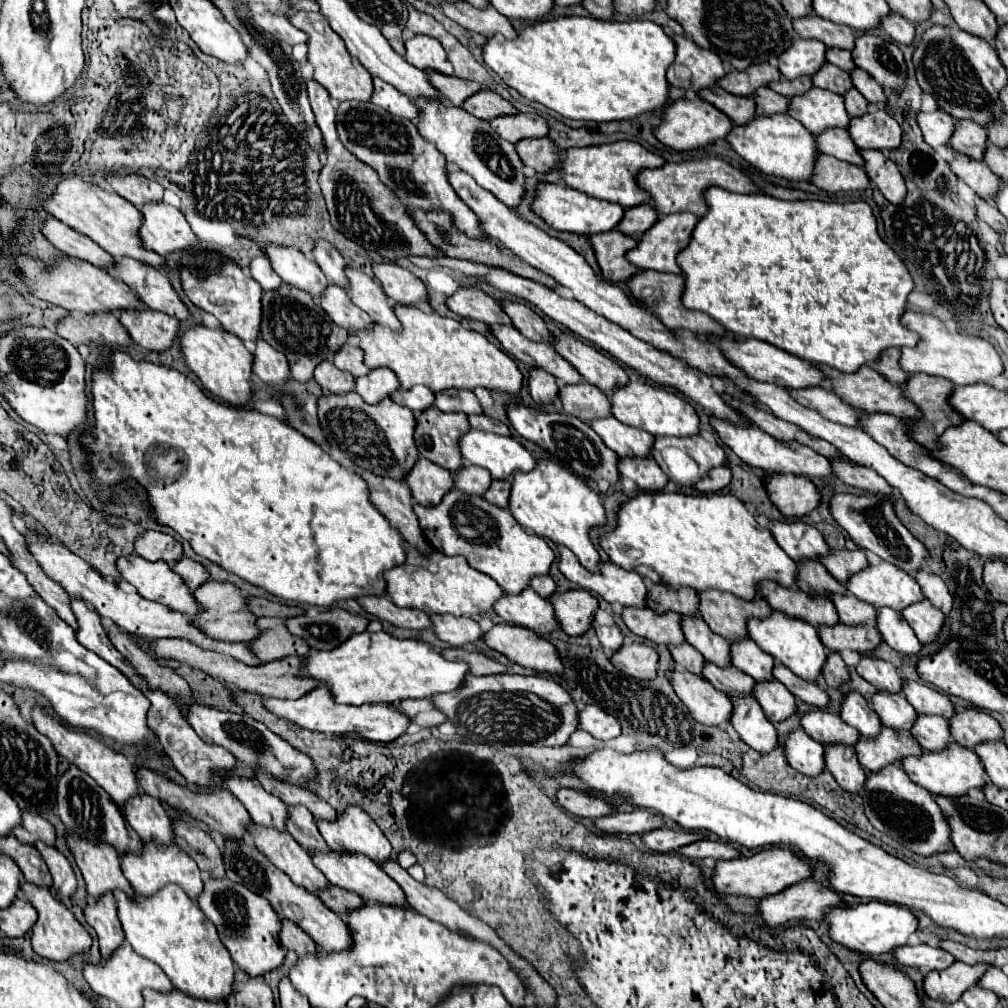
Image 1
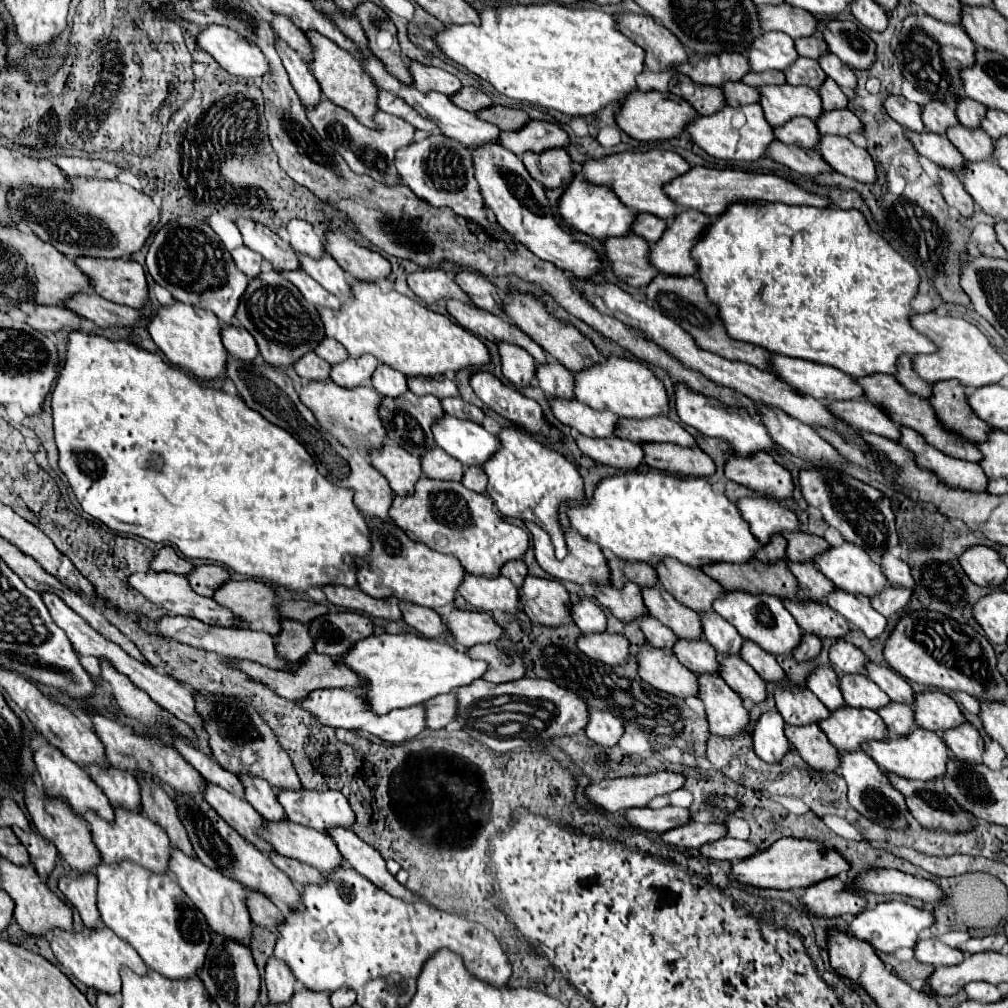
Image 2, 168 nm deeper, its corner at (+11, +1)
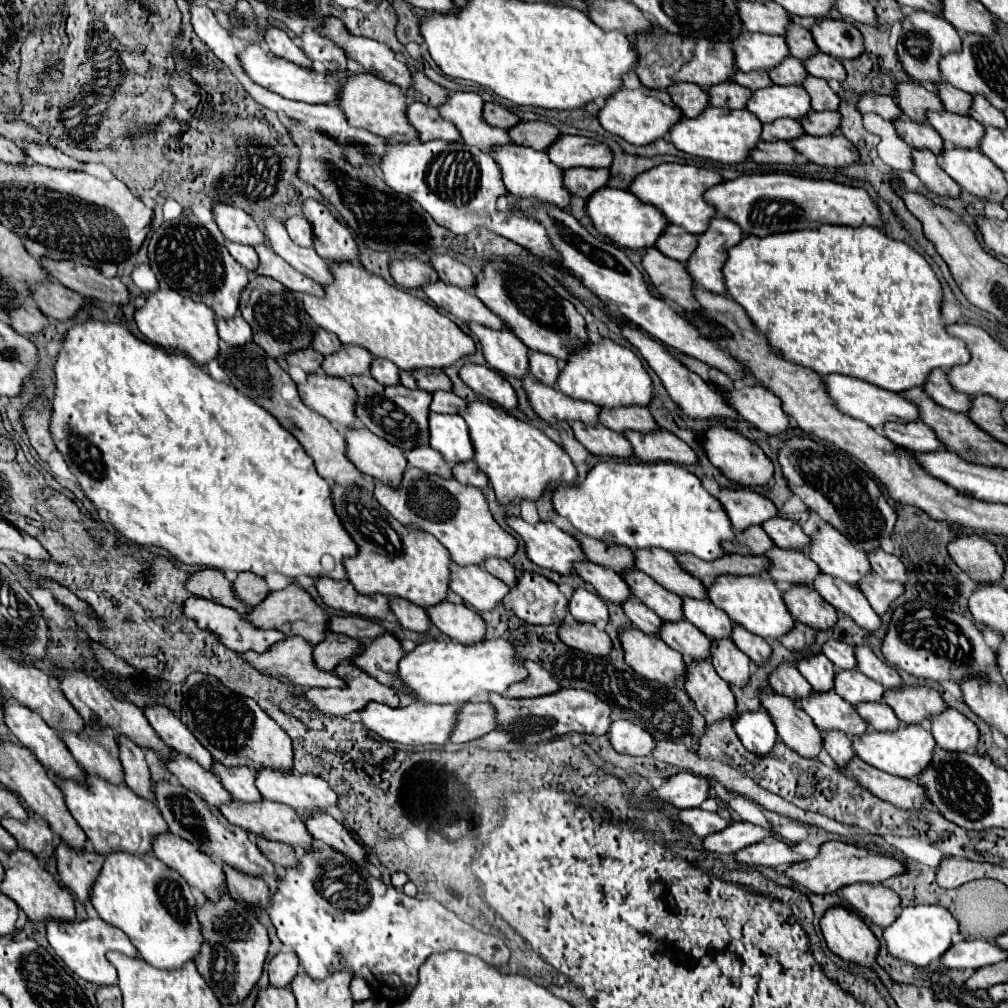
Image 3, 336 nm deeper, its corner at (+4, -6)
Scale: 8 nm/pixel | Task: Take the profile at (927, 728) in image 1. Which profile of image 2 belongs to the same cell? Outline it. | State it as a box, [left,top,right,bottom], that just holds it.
[877,703,915,735]

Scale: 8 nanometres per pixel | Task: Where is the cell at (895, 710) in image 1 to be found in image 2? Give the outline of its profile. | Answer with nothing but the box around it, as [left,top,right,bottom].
[839,675,889,709]

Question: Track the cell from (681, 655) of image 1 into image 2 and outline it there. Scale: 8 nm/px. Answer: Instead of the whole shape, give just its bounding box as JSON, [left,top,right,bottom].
[637,615,677,649]

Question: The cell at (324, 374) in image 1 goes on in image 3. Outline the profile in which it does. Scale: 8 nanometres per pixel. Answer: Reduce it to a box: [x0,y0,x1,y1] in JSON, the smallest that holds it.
[286,348,324,374]

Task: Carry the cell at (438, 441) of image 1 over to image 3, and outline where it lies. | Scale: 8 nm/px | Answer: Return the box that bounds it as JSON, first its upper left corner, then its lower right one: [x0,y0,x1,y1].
[350,376,432,452]

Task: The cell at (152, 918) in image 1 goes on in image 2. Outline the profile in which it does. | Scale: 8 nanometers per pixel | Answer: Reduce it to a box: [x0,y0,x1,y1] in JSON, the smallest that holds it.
[97,863,209,979]

